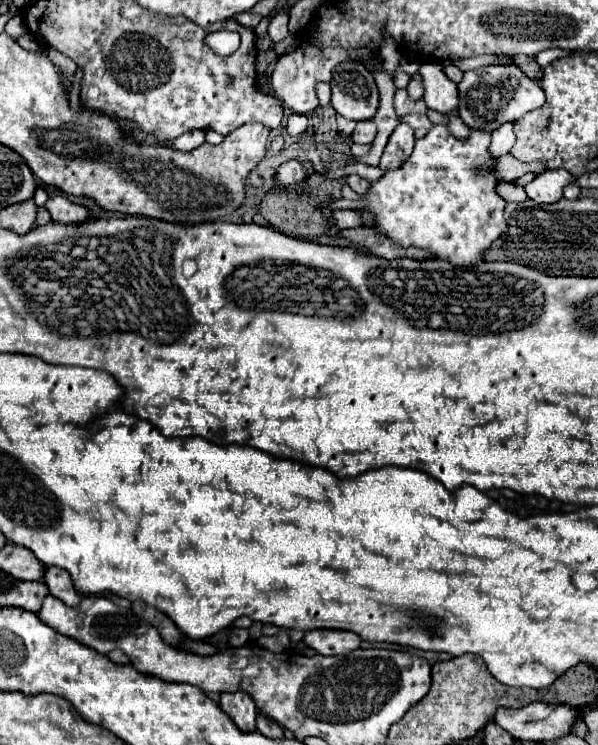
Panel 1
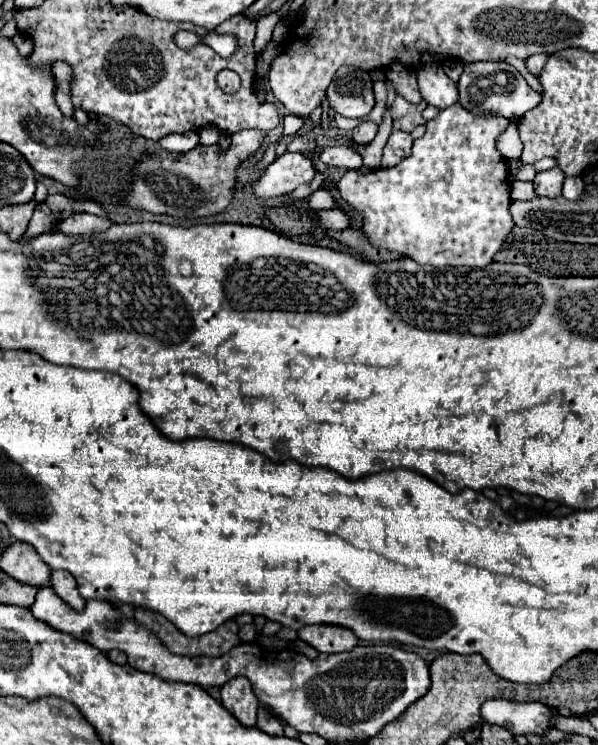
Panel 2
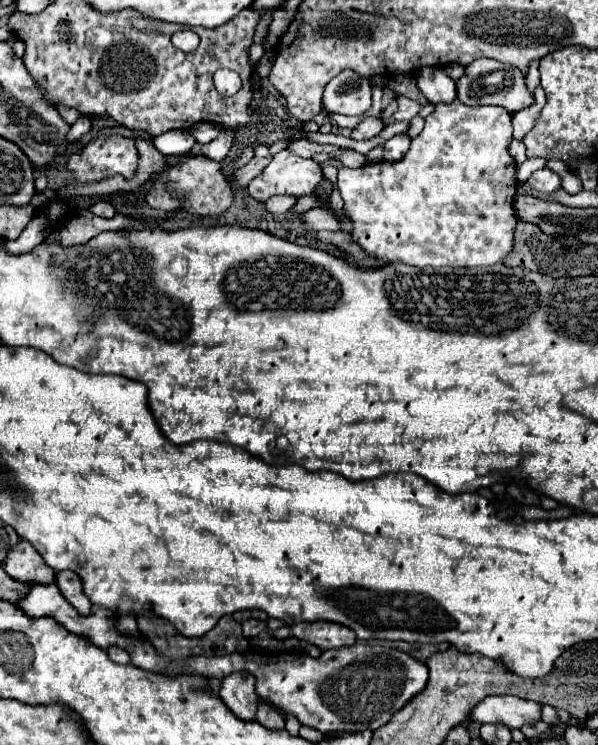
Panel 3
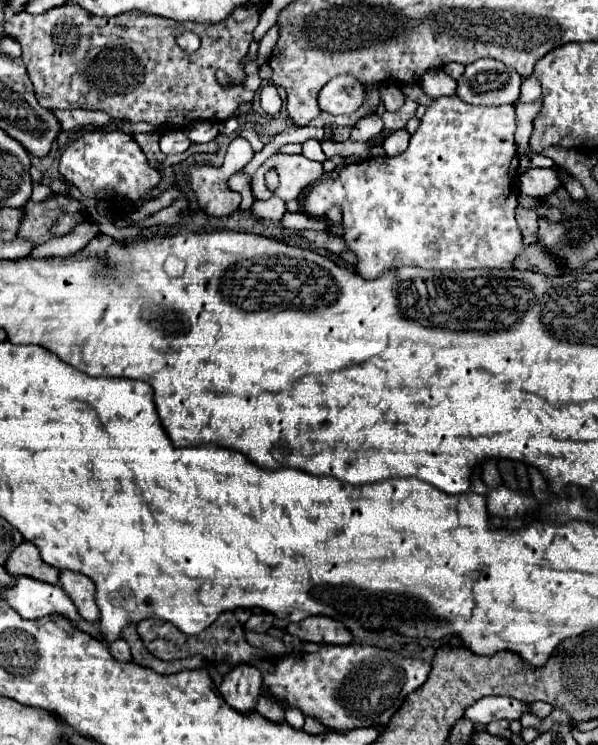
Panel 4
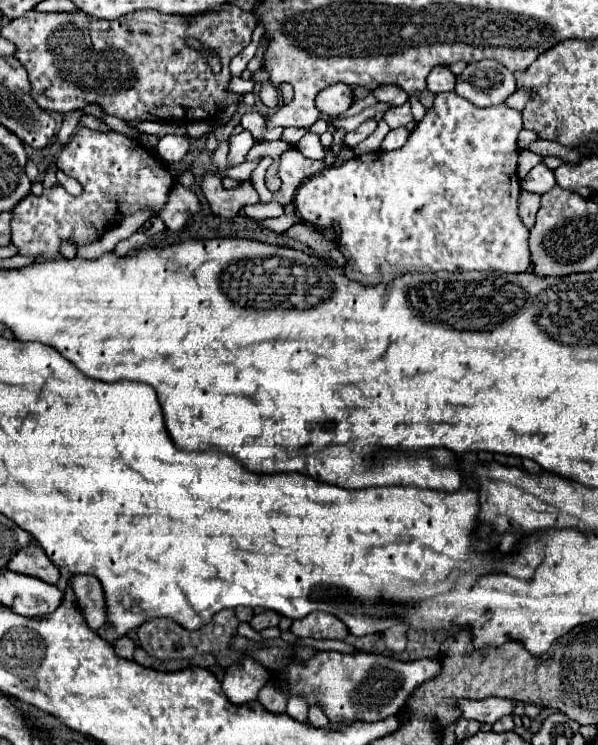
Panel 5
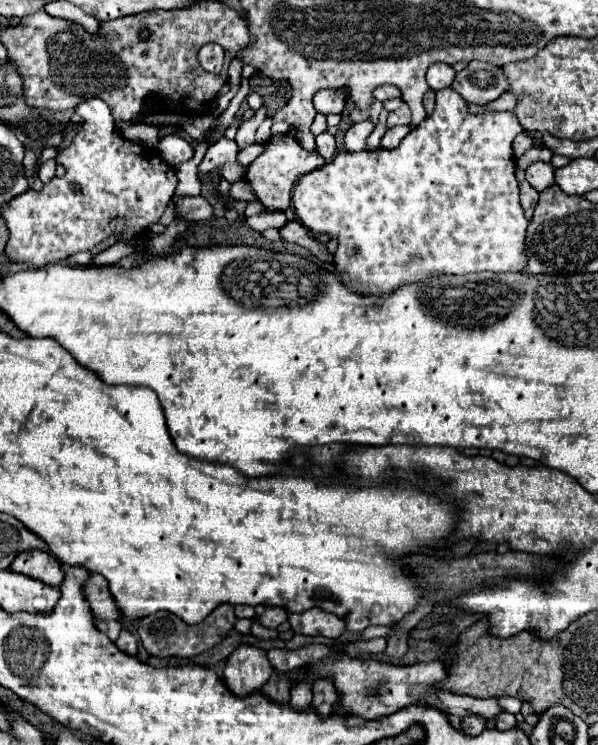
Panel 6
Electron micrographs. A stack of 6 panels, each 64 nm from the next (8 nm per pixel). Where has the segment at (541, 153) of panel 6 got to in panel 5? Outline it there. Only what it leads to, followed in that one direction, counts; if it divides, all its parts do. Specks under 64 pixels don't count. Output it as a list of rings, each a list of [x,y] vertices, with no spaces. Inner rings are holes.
[[[526,150],[526,156],[520,156],[520,160],[518,160],[518,176],[520,176],[520,178],[524,178],[524,176],[526,176],[526,172],[528,172],[530,168],[534,168],[536,164],[540,164],[542,160],[544,160],[544,156],[534,154],[534,152]]]

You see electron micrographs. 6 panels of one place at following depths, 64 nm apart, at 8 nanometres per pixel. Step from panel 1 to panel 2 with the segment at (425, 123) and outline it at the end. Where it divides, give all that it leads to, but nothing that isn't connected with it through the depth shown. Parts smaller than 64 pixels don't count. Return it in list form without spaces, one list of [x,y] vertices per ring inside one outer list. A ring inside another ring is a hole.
[[[408,114],[408,116],[402,116],[398,120],[394,120],[394,126],[392,130],[404,130],[404,132],[412,132],[418,124],[424,124],[426,120],[420,116],[420,114]]]

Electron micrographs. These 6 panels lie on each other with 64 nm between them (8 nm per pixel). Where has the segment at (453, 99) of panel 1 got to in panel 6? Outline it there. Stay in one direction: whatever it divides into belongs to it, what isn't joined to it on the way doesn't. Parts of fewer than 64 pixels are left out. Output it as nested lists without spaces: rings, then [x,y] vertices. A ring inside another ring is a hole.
[[[436,62],[432,64],[432,68],[428,68],[426,72],[426,80],[428,80],[428,86],[432,90],[442,90],[442,88],[448,88],[454,80],[456,72],[450,64],[444,64],[444,62]]]

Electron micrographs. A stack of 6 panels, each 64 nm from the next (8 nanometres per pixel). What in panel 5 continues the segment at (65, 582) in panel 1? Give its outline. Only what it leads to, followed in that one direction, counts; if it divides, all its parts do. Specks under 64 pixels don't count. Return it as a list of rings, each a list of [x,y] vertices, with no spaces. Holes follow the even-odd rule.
[[[78,574],[78,576],[70,576],[70,584],[74,588],[76,600],[84,612],[88,626],[92,630],[98,630],[108,616],[108,610],[104,604],[104,588],[100,580],[96,580],[94,576]]]

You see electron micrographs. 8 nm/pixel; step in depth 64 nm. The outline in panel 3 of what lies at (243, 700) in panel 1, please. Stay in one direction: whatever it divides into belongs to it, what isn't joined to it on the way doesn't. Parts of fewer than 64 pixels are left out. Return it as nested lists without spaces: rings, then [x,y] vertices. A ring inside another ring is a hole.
[[[236,672],[222,680],[220,698],[242,720],[256,718],[256,706],[258,706],[260,698],[256,696],[254,680],[256,680],[256,676],[250,676],[246,672]]]

